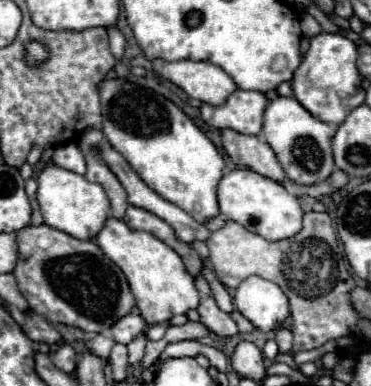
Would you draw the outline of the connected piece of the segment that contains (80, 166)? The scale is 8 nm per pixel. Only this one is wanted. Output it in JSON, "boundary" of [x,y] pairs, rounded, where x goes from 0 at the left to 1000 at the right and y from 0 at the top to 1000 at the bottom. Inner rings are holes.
{"boundary":[[[170,373],[148,383],[143,420],[175,440],[191,440],[202,451],[229,451],[229,404],[202,373]]]}

